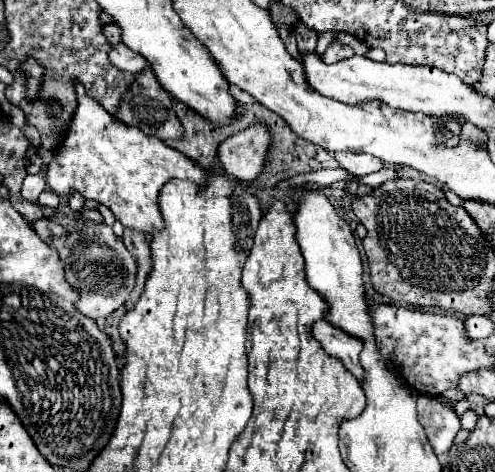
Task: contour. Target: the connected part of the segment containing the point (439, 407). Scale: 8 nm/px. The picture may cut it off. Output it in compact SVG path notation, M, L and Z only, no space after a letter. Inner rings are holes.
M429 395L419 397L417 411L419 411L419 423L423 425L435 455L449 453L455 435L461 429L457 413L445 407L437 397L429 397Z

